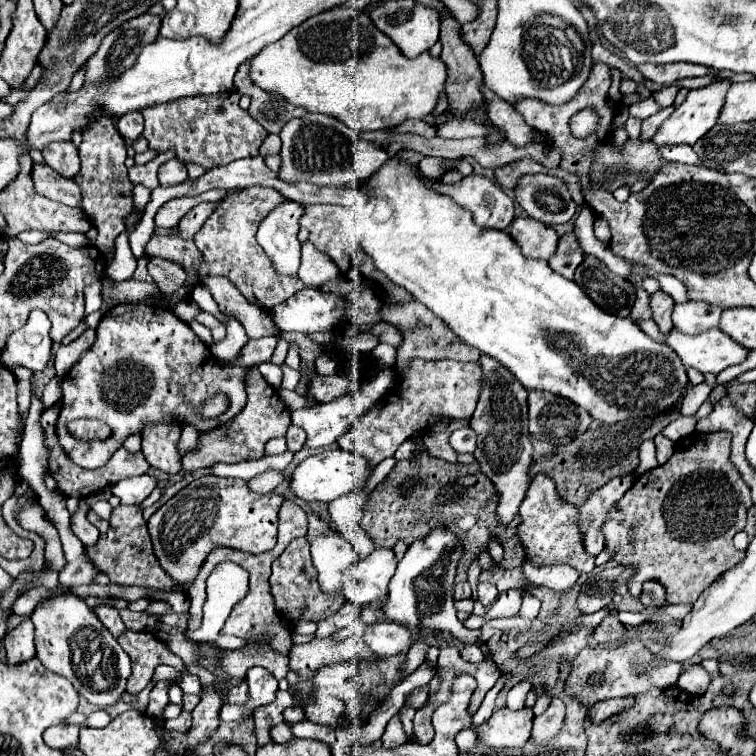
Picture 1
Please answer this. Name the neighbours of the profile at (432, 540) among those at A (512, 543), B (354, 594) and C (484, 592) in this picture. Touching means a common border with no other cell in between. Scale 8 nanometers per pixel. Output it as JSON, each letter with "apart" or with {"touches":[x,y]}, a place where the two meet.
{"A":{"touches":[458,543]},"B":{"touches":[390,579]},"C":"apart"}

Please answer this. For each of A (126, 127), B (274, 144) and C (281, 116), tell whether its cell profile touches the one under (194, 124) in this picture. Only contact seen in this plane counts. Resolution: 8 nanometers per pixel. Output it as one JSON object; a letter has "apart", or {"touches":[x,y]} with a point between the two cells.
{"A":{"touches":[143,123]},"B":{"touches":[261,143]},"C":{"touches":[257,121]}}

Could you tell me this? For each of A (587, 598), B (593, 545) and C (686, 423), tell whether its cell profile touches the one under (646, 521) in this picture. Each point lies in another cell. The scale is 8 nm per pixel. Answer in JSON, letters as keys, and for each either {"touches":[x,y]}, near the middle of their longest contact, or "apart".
{"A":{"touches":[633,577]},"B":{"touches":[610,508]},"C":{"touches":[686,436]}}

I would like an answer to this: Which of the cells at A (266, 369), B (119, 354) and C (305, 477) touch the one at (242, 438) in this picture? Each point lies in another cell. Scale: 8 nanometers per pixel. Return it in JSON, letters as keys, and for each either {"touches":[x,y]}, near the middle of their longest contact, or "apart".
{"A":{"touches":[265,379]},"B":{"touches":[242,408]},"C":"apart"}

